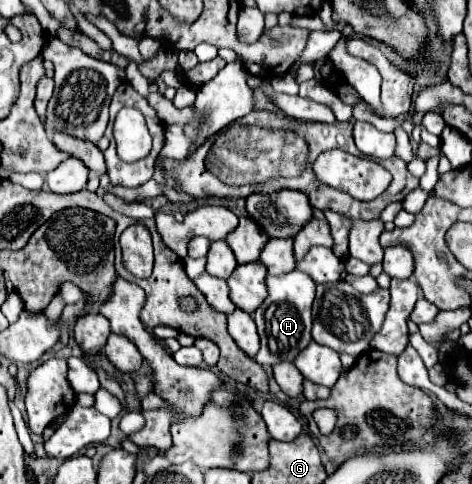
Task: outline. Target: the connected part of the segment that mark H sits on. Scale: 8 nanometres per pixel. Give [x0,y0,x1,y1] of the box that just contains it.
[253,270,315,364]

